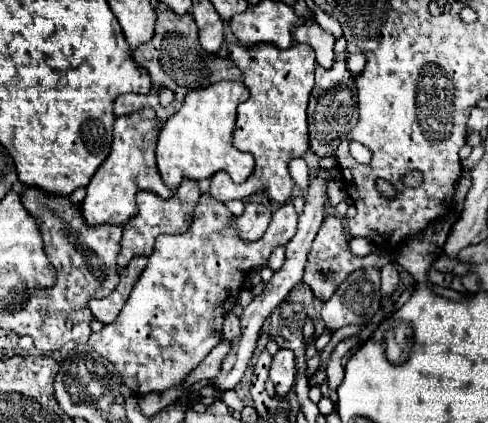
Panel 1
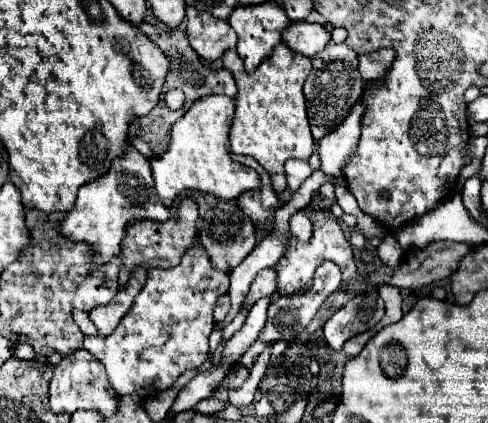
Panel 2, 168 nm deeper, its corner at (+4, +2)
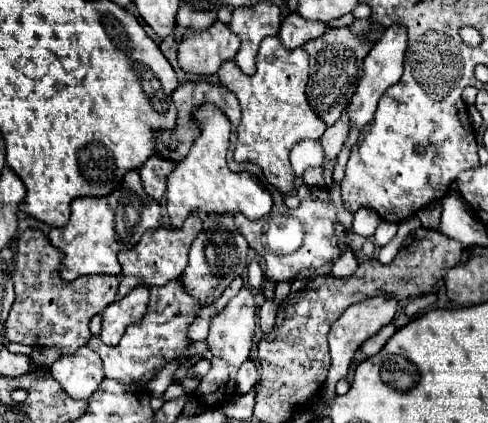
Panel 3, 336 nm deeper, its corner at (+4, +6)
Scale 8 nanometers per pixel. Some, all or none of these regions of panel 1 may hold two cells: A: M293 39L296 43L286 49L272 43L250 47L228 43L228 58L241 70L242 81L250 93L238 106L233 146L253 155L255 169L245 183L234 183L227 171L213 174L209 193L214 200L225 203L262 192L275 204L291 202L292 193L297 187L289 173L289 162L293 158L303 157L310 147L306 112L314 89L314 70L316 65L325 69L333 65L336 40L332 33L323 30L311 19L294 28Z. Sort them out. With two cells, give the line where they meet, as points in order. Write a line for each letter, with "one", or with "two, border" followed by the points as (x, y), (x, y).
A: two, border (296, 43), (302, 42), (307, 44), (314, 51), (316, 64)

